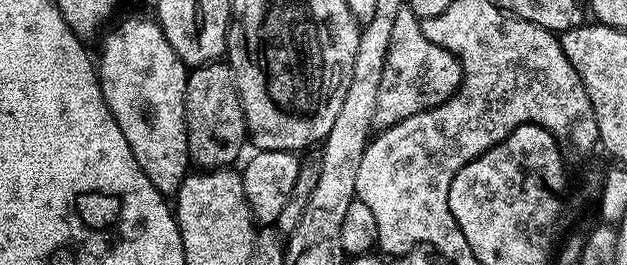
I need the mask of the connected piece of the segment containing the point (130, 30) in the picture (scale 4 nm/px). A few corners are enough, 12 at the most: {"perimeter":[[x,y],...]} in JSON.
{"perimeter":[[155,19],[111,25],[98,75],[138,166],[190,172],[189,69]]}

